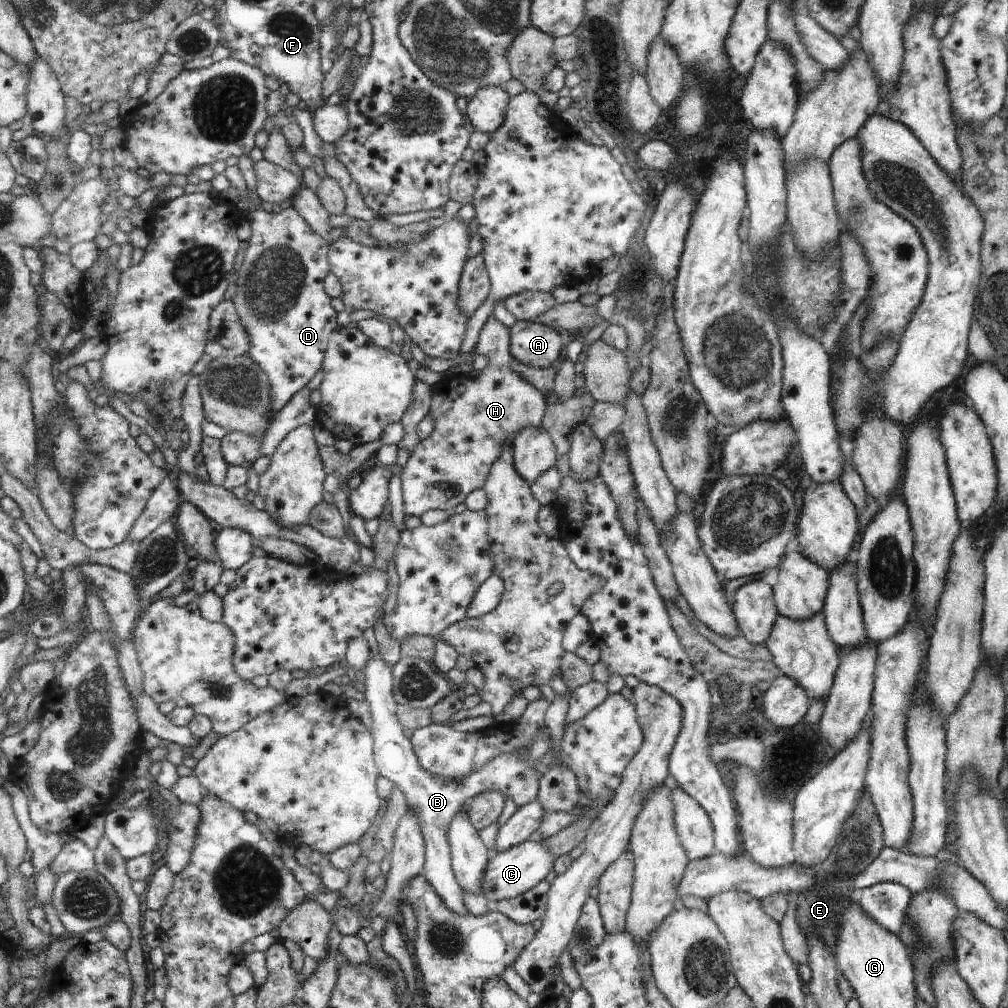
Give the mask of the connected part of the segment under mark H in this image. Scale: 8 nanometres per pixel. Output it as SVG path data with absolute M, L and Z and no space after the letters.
M493 315L481 332L481 339L477 346L477 354L488 356L490 366L483 370L480 376L462 374L443 377L441 381L434 384L431 412L435 429L427 439L416 446L414 454L410 456L401 474L406 517L422 518L426 512L434 508L450 510L460 506L462 502L466 503L473 492L484 489L489 483L494 464L502 456L508 440L516 440L518 432L526 428L544 426L549 401L539 388L516 372L512 362L515 358L511 349L512 338L511 328L502 324Z

